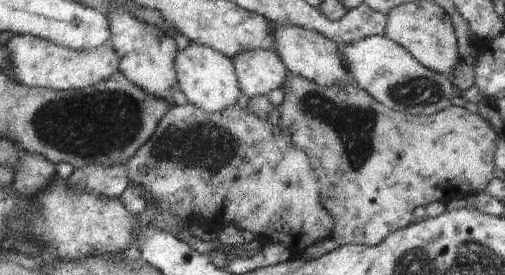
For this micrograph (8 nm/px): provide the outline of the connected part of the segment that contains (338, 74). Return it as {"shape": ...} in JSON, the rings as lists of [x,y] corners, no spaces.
{"shape":[[[272,23],[271,26],[275,31],[276,38],[274,51],[280,56],[290,74],[302,76],[304,79],[325,88],[335,88],[342,84],[352,83],[353,79],[345,66],[341,49],[337,43],[334,43],[334,40],[315,31],[296,26],[278,28],[277,24]]]}

